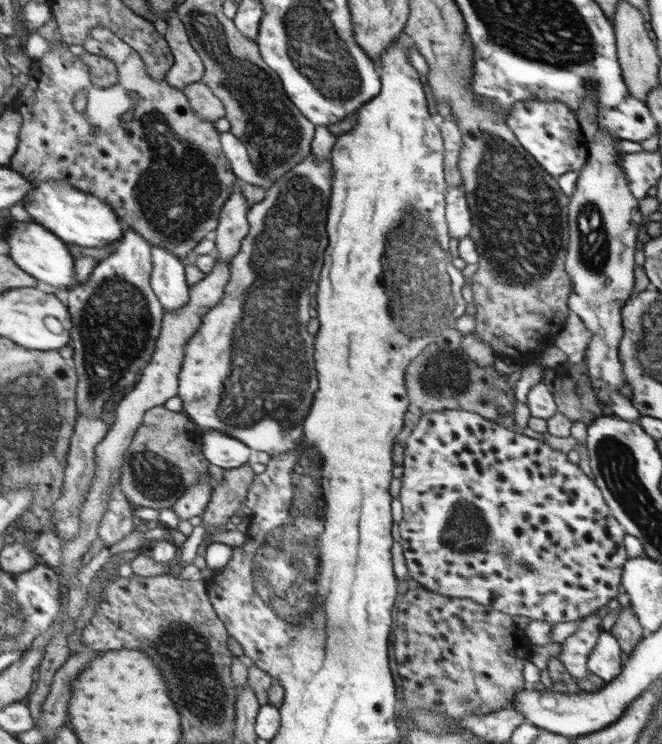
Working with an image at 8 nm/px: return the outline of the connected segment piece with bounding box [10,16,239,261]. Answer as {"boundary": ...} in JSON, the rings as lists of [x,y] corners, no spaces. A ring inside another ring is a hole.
{"boundary":[[[52,16],[52,20],[50,20],[46,26],[42,26],[42,28],[36,30],[43,38],[52,44],[52,47],[44,56],[32,63],[32,70],[30,73],[32,81],[26,87],[23,87],[21,93],[19,93],[14,100],[16,102],[13,102],[13,105],[26,116],[27,121],[26,126],[22,127],[21,130],[19,151],[15,154],[10,168],[21,172],[31,180],[54,179],[70,182],[82,191],[98,196],[100,199],[104,199],[117,210],[119,217],[124,219],[131,228],[135,228],[142,236],[145,236],[153,246],[167,248],[170,252],[177,254],[178,258],[186,261],[186,258],[198,248],[198,244],[200,244],[204,238],[212,237],[215,234],[221,223],[223,209],[226,203],[229,202],[230,197],[235,193],[235,188],[239,183],[239,176],[237,172],[233,170],[233,164],[230,162],[229,156],[225,153],[221,133],[218,132],[218,129],[214,126],[214,122],[198,116],[197,108],[194,108],[191,100],[186,96],[185,91],[177,89],[173,84],[170,84],[168,80],[159,81],[148,73],[143,56],[131,44],[122,40],[122,37],[113,29],[106,28],[104,25],[97,26],[93,29],[93,34],[90,35],[86,44],[88,52],[111,58],[116,62],[119,68],[121,82],[114,87],[100,88],[97,87],[94,84],[94,80],[92,80],[91,66],[81,56],[74,54],[74,52],[70,50],[70,47],[66,48],[66,46],[62,46],[60,42],[54,39],[56,38],[56,34],[54,34],[56,28],[58,28],[58,19]],[[84,96],[86,96],[88,105],[86,111],[80,112],[80,110],[76,110],[76,102],[78,102],[78,100],[84,102]]]}

